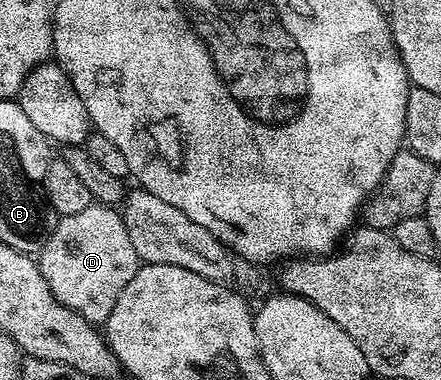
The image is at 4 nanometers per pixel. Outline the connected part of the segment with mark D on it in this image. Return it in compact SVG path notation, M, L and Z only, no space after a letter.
M91 203L76 215L58 217L36 260L54 298L95 327L112 315L120 291L132 283L132 275L140 268L121 212L115 206L99 203Z

